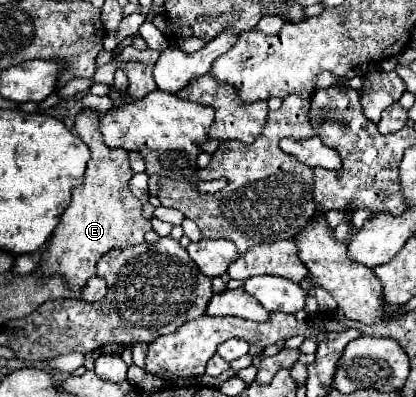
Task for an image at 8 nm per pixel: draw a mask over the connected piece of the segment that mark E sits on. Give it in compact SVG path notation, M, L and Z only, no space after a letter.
M93 109L81 111L75 119L75 131L91 151L85 183L75 187L71 205L61 215L59 225L51 235L51 243L41 255L33 275L61 275L71 287L73 299L79 299L87 281L97 275L97 261L113 249L127 249L143 243L145 233L151 231L151 221L143 219L141 203L127 187L129 179L133 177L133 171L129 169L129 153L123 149L109 149L103 143L99 131L99 113Z

